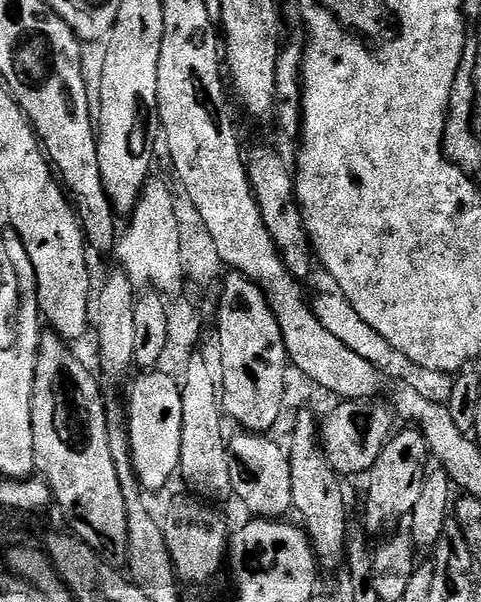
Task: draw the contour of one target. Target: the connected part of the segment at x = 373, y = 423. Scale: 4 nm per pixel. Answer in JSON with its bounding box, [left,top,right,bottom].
[320,399,395,477]

